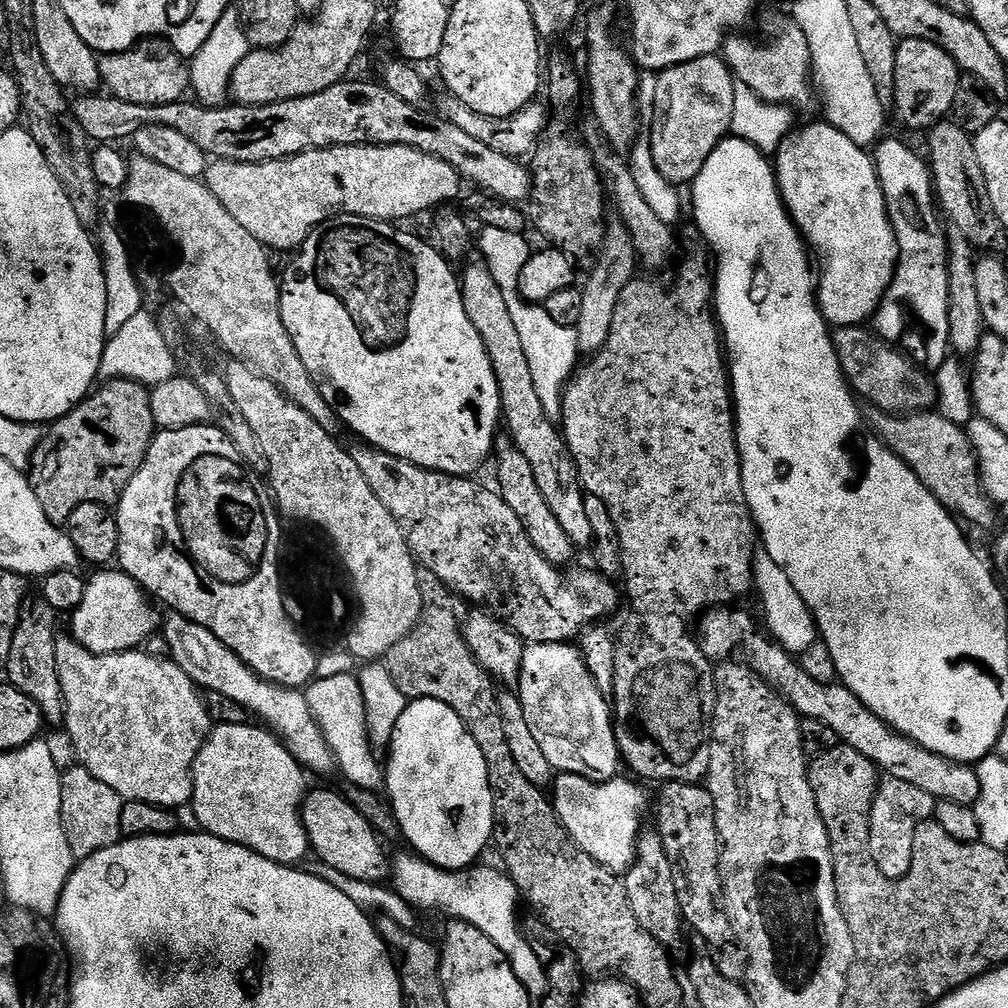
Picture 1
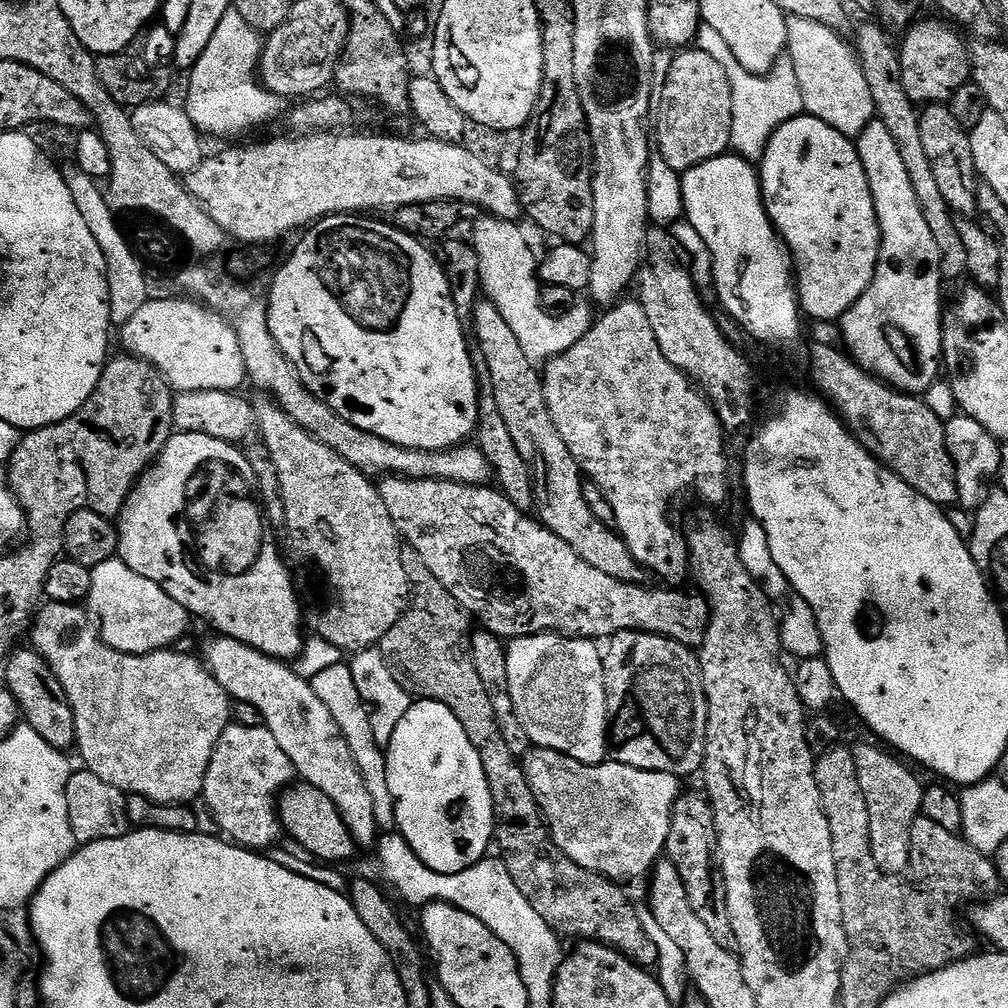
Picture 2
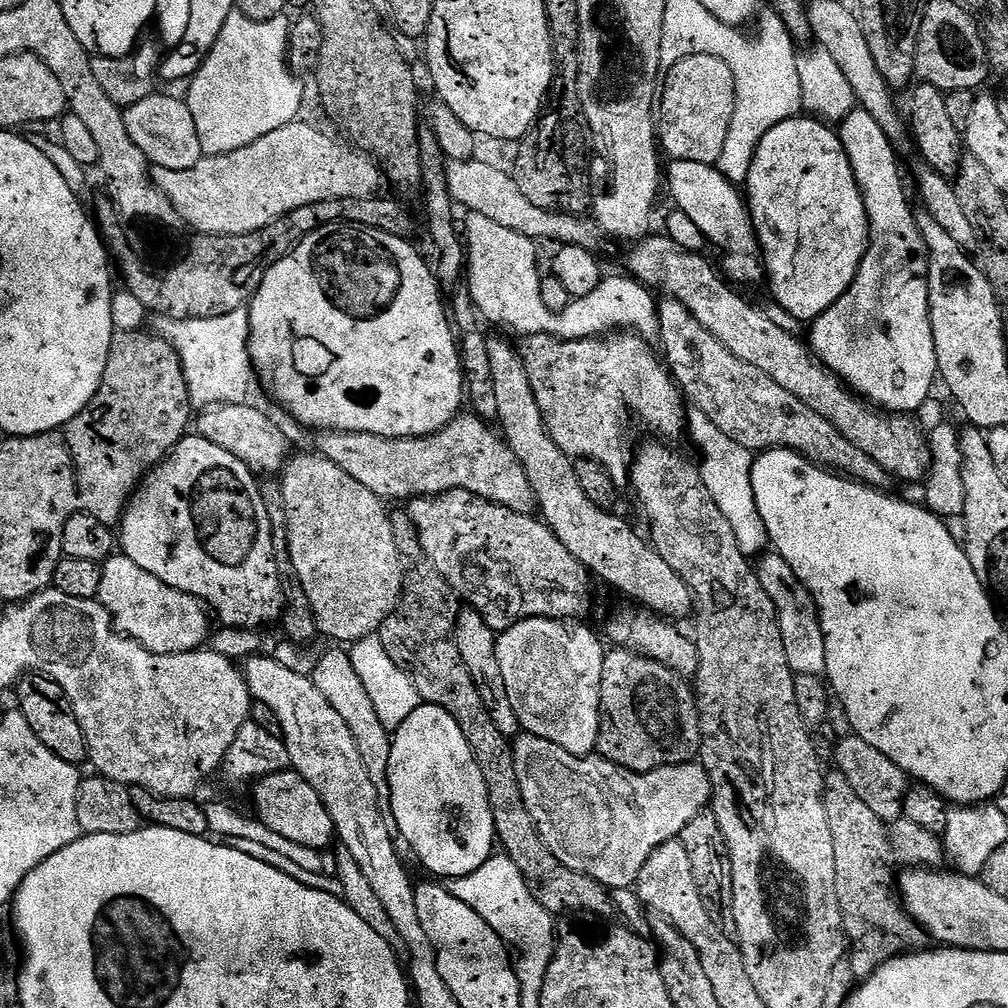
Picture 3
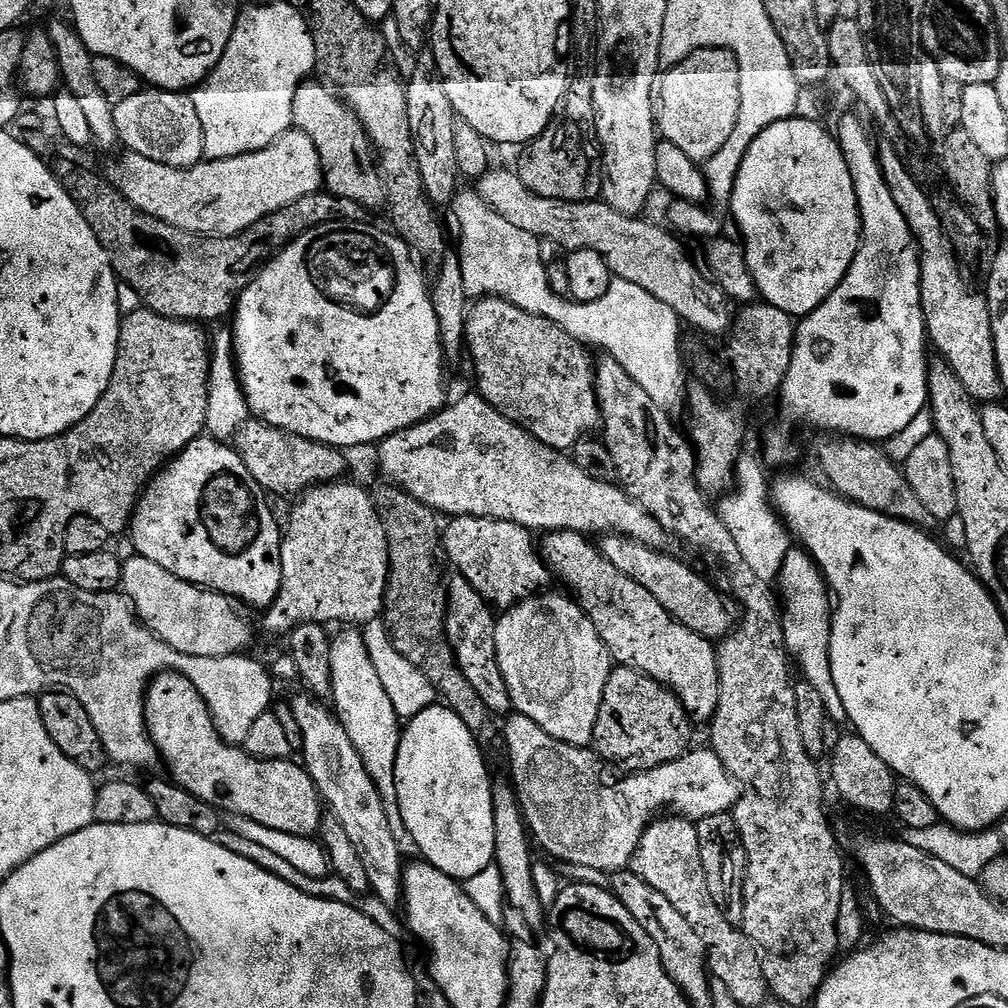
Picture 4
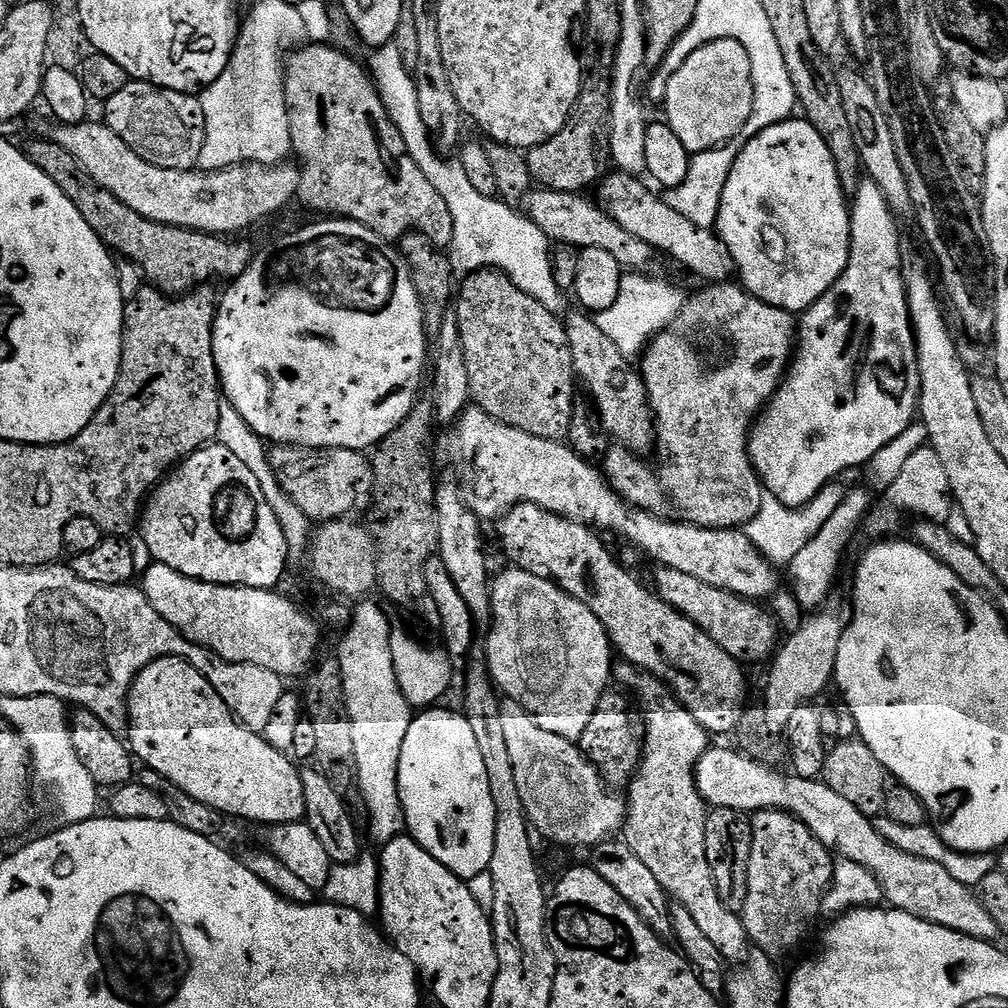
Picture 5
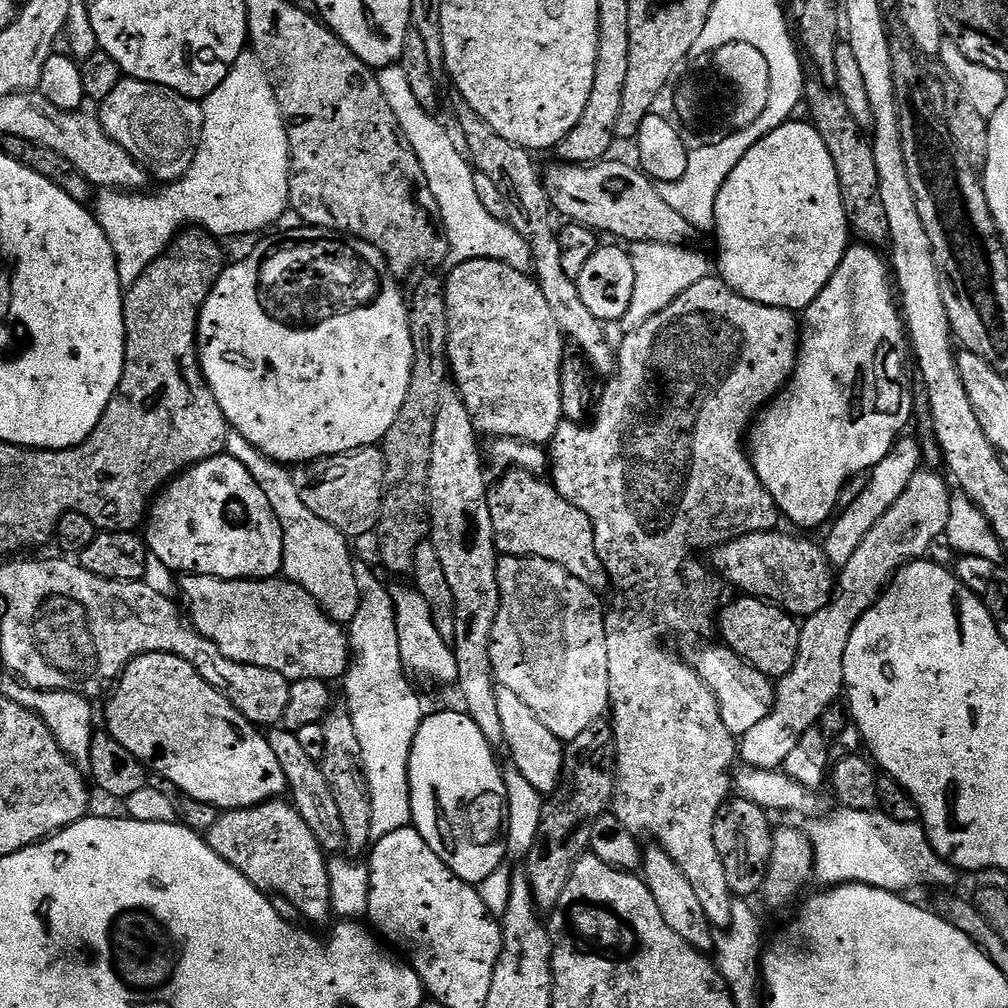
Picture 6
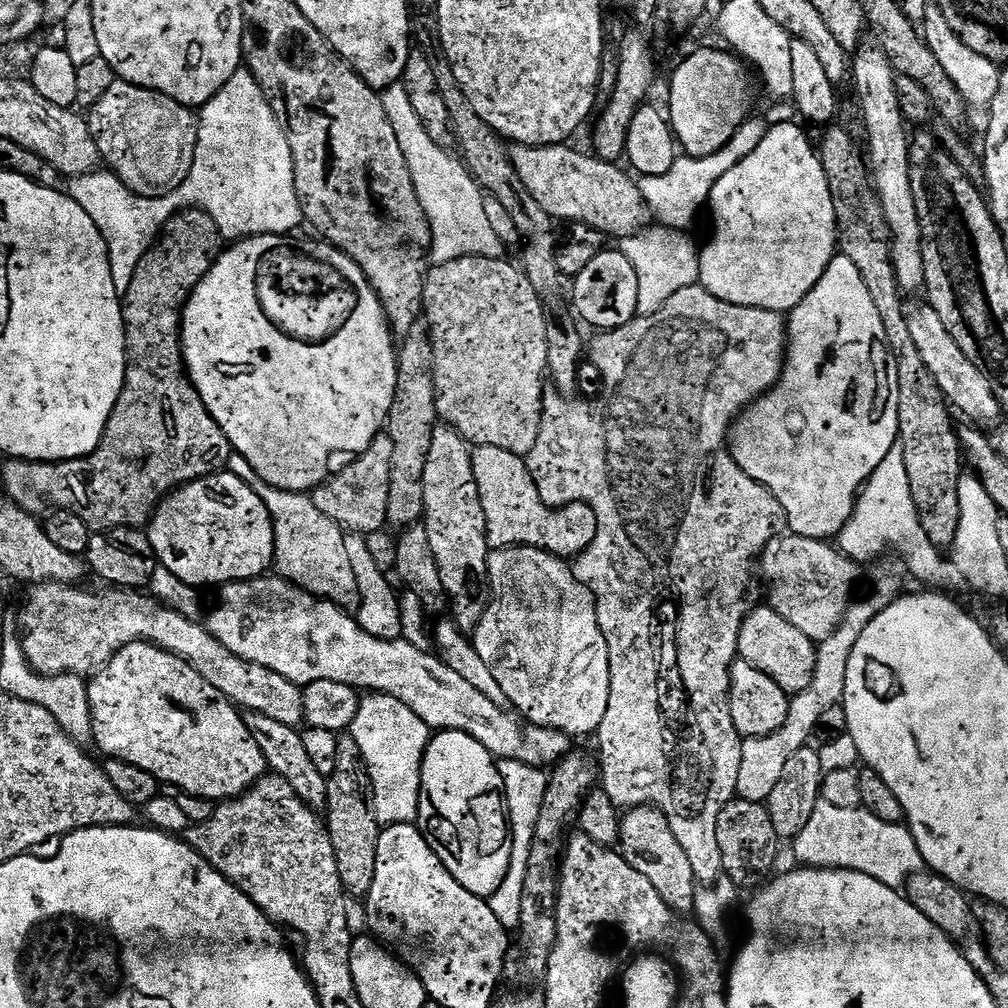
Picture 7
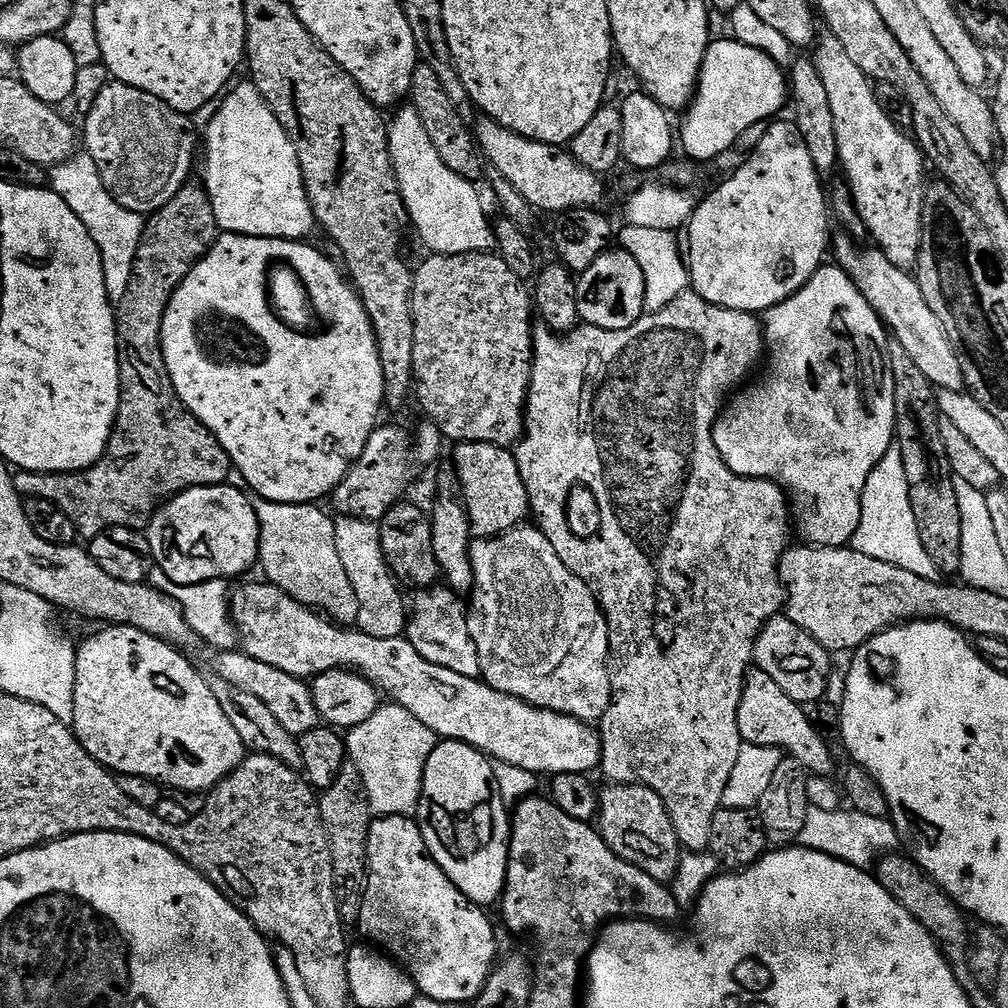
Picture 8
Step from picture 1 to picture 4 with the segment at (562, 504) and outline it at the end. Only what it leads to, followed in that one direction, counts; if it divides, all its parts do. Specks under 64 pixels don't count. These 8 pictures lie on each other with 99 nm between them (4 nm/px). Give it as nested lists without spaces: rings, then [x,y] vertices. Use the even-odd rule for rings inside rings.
[[[608,534],[601,540],[604,540],[598,544],[601,554],[612,562],[617,570],[622,570],[626,578],[634,578],[638,586],[650,590],[650,594],[654,594],[654,598],[661,604],[662,610],[666,610],[666,614],[682,622],[682,626],[713,642],[723,640],[732,631],[734,616],[728,613],[729,601],[723,595],[720,597],[712,589],[711,582],[706,577],[699,576],[690,565],[667,556],[667,551],[651,548],[625,536]]]

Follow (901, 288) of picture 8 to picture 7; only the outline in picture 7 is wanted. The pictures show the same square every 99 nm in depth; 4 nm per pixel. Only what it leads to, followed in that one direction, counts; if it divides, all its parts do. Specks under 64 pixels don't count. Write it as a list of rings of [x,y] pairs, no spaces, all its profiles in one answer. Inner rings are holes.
[[[923,306],[923,308],[909,311],[907,315],[914,346],[918,346],[918,354],[922,354],[922,362],[926,362],[926,370],[930,370],[930,374],[934,374],[934,382],[938,382],[945,401],[955,411],[957,408],[958,411],[965,412],[969,416],[965,417],[972,422],[1001,419],[1002,413],[990,390],[990,382],[974,366],[974,362],[970,362],[970,358],[966,358],[966,354],[962,354],[962,350],[958,350],[958,342],[954,342],[954,338],[950,338],[946,326],[942,326],[942,320],[938,318],[935,310],[929,306]]]

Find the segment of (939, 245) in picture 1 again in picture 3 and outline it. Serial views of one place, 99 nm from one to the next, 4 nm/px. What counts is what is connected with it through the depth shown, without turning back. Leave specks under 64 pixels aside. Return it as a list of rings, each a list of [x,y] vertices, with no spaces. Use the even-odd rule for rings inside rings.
[[[857,106],[853,108],[852,113],[845,120],[839,121],[838,135],[842,146],[846,150],[846,154],[850,158],[850,166],[854,170],[854,178],[858,182],[860,193],[864,199],[866,214],[868,215],[870,243],[864,250],[864,257],[860,263],[858,274],[854,278],[854,282],[846,290],[846,294],[842,294],[842,298],[838,298],[838,302],[834,302],[834,306],[830,306],[830,310],[823,312],[817,320],[811,321],[810,334],[812,330],[812,340],[810,339],[810,347],[815,352],[816,357],[835,376],[839,376],[857,396],[863,396],[869,404],[893,414],[916,414],[919,413],[922,402],[926,402],[933,395],[932,383],[937,383],[938,380],[936,355],[934,354],[934,334],[932,333],[930,318],[928,317],[928,247],[918,230],[914,207],[912,208],[907,194],[904,193],[904,180],[900,177],[900,164],[896,161],[898,153],[892,147],[892,143],[886,138],[886,134],[882,134],[882,126],[878,126],[878,122],[874,122],[873,116],[866,109]]]

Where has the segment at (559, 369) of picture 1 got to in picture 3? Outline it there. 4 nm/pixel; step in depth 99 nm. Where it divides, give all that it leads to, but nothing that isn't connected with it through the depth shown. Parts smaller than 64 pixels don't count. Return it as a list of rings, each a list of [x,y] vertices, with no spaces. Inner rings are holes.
[[[477,212],[471,213],[467,218],[466,291],[471,294],[477,313],[485,321],[509,324],[514,331],[524,336],[544,332],[547,336],[558,336],[561,340],[591,340],[623,328],[634,330],[637,336],[659,337],[657,297],[640,281],[633,280],[627,274],[605,275],[598,290],[583,297],[584,308],[571,306],[556,315],[542,304],[540,297],[542,272],[536,269],[537,245],[522,234],[514,234],[514,230],[506,230],[506,226],[498,226],[498,222]]]

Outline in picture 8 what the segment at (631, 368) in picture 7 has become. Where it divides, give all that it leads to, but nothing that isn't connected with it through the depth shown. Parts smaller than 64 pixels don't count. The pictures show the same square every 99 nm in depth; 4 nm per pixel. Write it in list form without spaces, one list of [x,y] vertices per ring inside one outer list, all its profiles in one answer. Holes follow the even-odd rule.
[[[691,290],[678,294],[678,298],[674,298],[674,302],[670,302],[670,306],[666,306],[657,312],[650,312],[641,316],[638,322],[634,322],[634,326],[630,326],[626,330],[602,330],[593,324],[581,323],[571,332],[561,334],[551,332],[543,322],[537,323],[532,329],[532,373],[530,374],[530,386],[528,387],[528,403],[524,405],[524,434],[520,437],[514,448],[514,455],[518,462],[518,470],[522,474],[522,482],[526,486],[530,516],[534,521],[535,527],[539,528],[542,534],[546,534],[546,538],[550,538],[550,546],[554,546],[555,552],[558,553],[558,558],[562,558],[562,562],[566,562],[568,569],[578,578],[582,578],[582,582],[588,584],[590,591],[596,595],[596,601],[600,603],[600,609],[604,611],[604,617],[608,619],[608,673],[610,674],[612,697],[610,698],[610,706],[606,710],[606,714],[598,721],[598,731],[600,733],[600,768],[602,772],[605,772],[605,774],[609,776],[607,779],[613,784],[645,784],[650,790],[654,790],[659,794],[662,798],[662,802],[666,806],[666,810],[670,814],[670,818],[674,822],[676,837],[680,839],[681,845],[683,845],[687,851],[689,848],[692,852],[705,851],[705,849],[708,848],[712,819],[716,811],[719,810],[724,803],[726,782],[730,782],[730,773],[734,770],[734,762],[738,762],[738,750],[742,743],[740,731],[738,730],[738,706],[742,700],[744,678],[748,675],[754,664],[756,639],[758,638],[758,634],[766,626],[766,622],[770,622],[774,617],[781,615],[782,609],[786,604],[784,584],[780,581],[780,559],[784,556],[790,544],[790,541],[788,541],[788,528],[790,532],[789,497],[779,484],[774,484],[771,480],[755,480],[749,476],[734,474],[734,470],[730,470],[730,466],[726,466],[722,454],[718,454],[718,446],[714,446],[714,438],[712,437],[712,426],[716,422],[716,417],[719,416],[722,411],[722,401],[733,389],[745,383],[743,380],[747,378],[748,371],[759,362],[760,356],[762,360],[765,352],[764,329],[761,321],[757,319],[753,313],[743,312],[742,310],[730,310],[726,306],[711,304],[702,299],[697,292]],[[577,486],[589,488],[594,494],[594,498],[598,498],[600,532],[596,536],[591,536],[588,540],[583,540],[581,536],[576,536],[572,533],[572,528],[568,525],[568,497],[572,495]]]

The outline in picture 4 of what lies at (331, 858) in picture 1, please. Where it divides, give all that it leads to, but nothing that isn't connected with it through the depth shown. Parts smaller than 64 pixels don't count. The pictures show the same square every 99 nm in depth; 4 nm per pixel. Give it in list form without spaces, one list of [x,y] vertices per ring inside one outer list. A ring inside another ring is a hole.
[[[177,672],[158,674],[148,685],[148,694],[144,697],[144,717],[148,727],[148,738],[156,747],[159,759],[168,767],[167,775],[184,788],[194,798],[202,798],[211,808],[227,814],[229,817],[241,815],[261,826],[270,827],[285,834],[315,837],[326,817],[326,808],[320,798],[320,792],[314,786],[308,771],[295,759],[260,760],[251,756],[243,747],[227,744],[214,726],[214,718],[194,682]]]

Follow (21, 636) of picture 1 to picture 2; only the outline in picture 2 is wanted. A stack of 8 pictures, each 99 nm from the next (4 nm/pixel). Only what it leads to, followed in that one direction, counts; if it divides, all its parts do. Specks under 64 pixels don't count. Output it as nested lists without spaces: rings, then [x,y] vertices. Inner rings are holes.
[[[31,646],[17,647],[3,668],[3,683],[10,690],[10,694],[14,694],[23,723],[31,726],[45,742],[50,742],[50,746],[61,750],[68,750],[68,747],[71,749],[76,743],[74,710],[66,698],[62,682],[58,682],[54,670],[50,670],[50,666],[40,657],[40,653]]]

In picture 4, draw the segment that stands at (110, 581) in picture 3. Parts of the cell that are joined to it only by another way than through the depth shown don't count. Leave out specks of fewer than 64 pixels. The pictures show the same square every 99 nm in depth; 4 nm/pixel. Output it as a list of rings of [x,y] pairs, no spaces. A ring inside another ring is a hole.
[[[135,554],[129,556],[129,560],[123,561],[124,573],[120,579],[123,595],[127,596],[129,602],[132,603],[141,624],[152,631],[162,642],[166,642],[182,654],[190,654],[198,658],[239,656],[249,651],[248,647],[252,644],[252,620],[248,617],[249,609],[239,600],[186,582],[170,574],[170,570],[162,570],[162,566],[158,566],[158,562],[150,562],[150,558],[142,558]]]

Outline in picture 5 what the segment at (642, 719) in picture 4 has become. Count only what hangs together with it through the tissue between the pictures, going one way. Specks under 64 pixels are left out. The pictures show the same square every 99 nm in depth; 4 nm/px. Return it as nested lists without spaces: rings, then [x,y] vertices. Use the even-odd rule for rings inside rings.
[[[605,691],[594,710],[594,718],[586,725],[586,730],[578,742],[584,757],[592,761],[592,765],[600,771],[605,784],[612,790],[624,790],[631,784],[637,768],[640,767],[642,755],[642,728],[638,716],[632,713],[633,701],[623,696],[625,693]]]

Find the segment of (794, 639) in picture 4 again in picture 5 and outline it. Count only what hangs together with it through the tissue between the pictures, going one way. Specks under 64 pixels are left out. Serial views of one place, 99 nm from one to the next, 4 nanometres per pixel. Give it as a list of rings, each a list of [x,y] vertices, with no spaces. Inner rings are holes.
[[[849,491],[842,506],[834,510],[834,515],[822,530],[810,542],[806,542],[806,547],[798,553],[798,558],[794,558],[790,565],[792,571],[792,584],[796,587],[796,600],[802,607],[808,608],[812,604],[812,596],[819,592],[824,592],[832,584],[832,579],[840,572],[840,559],[844,556],[844,551],[848,548],[848,543],[852,540],[852,535],[856,532],[856,527],[861,527],[862,521],[869,515],[868,496],[864,492]]]

